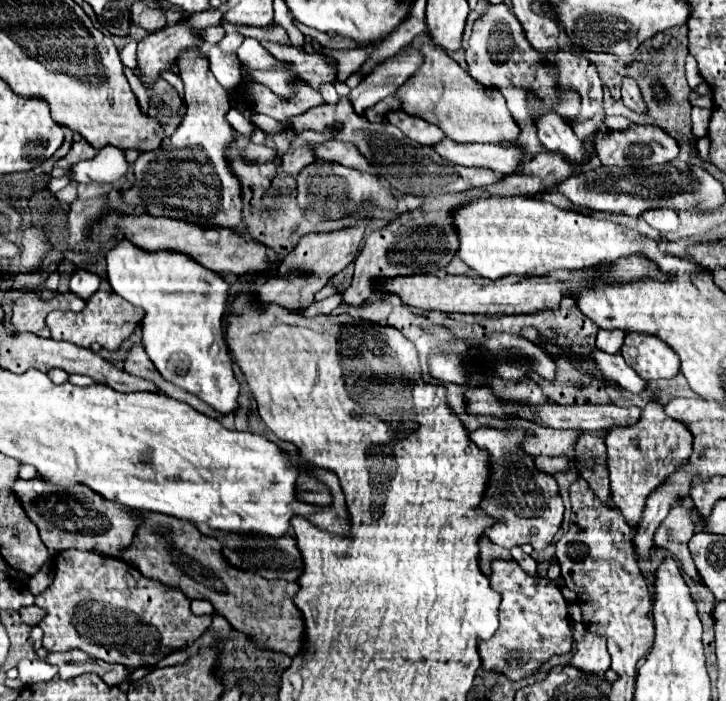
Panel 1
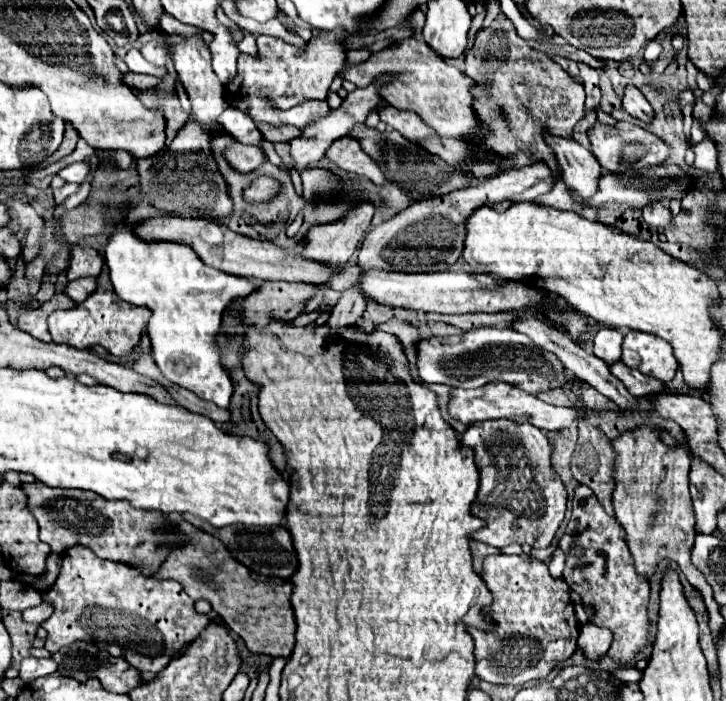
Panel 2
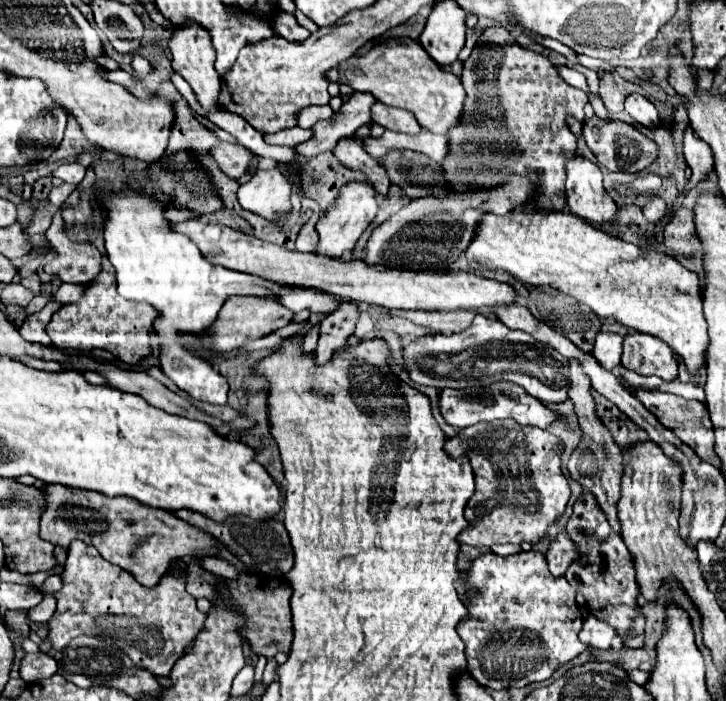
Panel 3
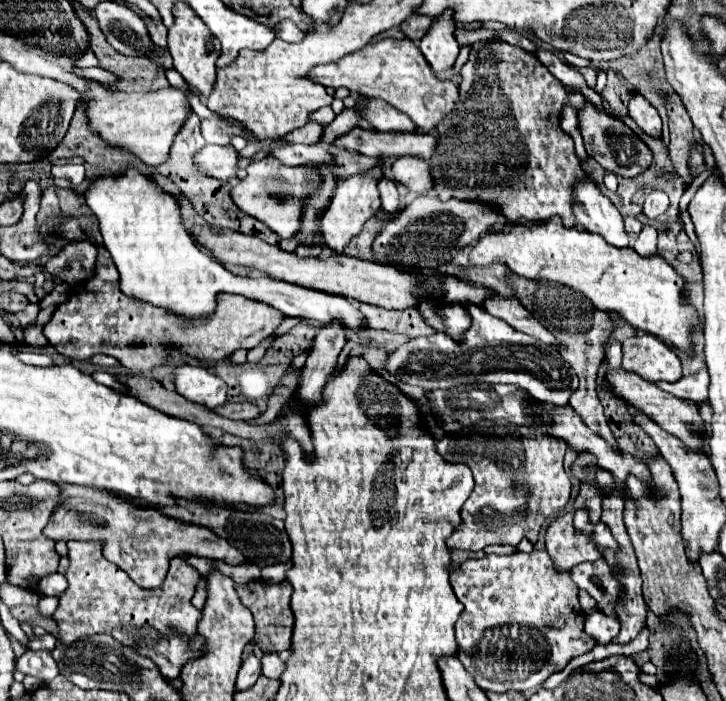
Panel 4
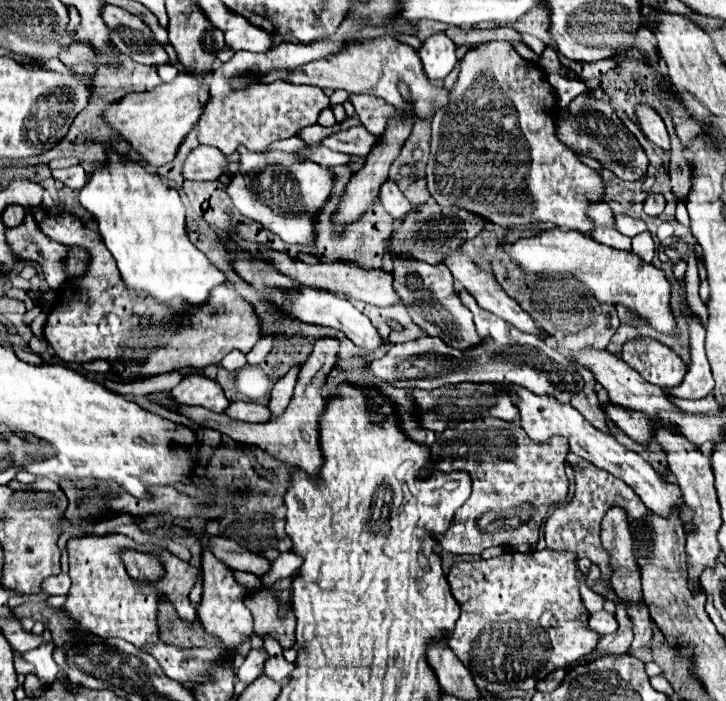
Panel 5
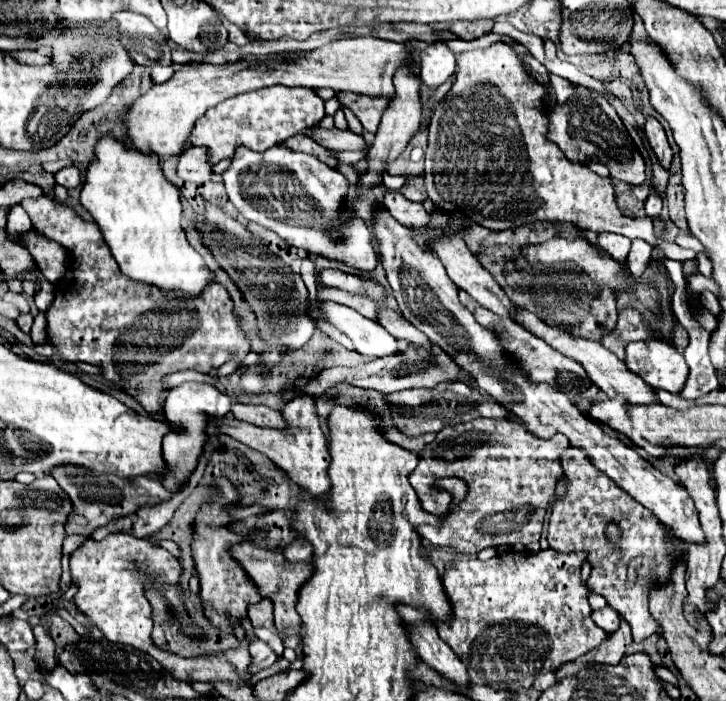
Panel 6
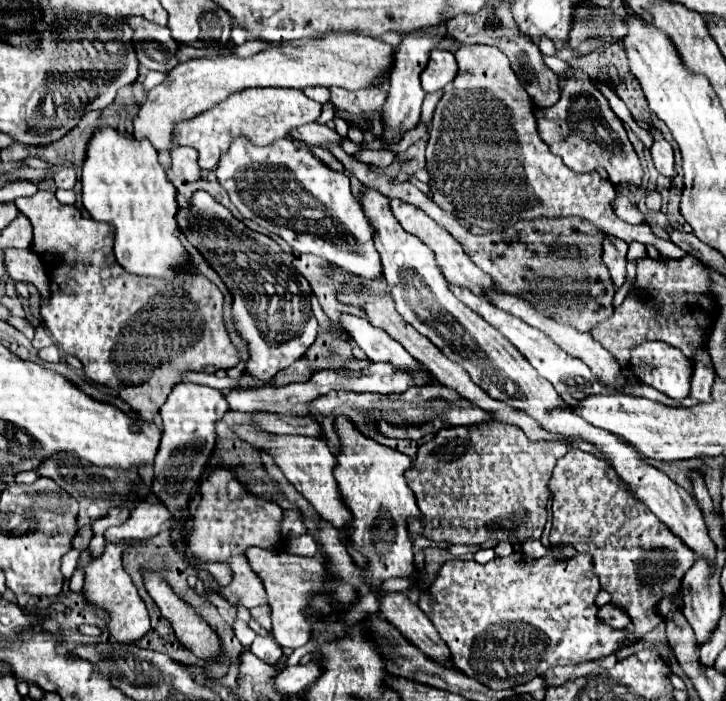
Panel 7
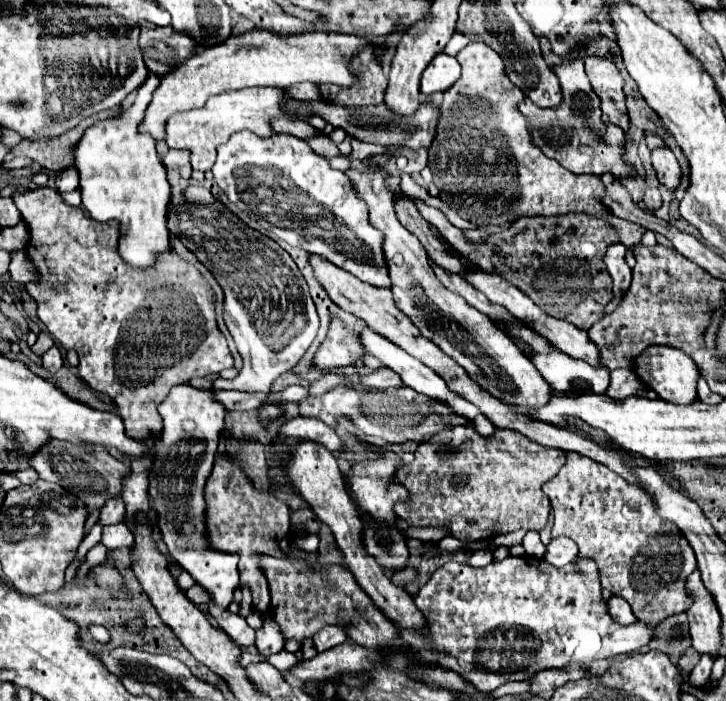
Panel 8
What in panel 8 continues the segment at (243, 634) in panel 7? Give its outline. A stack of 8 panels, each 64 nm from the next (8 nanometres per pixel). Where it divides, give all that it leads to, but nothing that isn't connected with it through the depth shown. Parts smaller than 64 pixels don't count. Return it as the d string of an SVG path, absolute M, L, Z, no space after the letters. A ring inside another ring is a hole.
M188 384L174 386L166 400L158 406L164 420L162 438L154 454L152 470L148 472L148 494L152 498L152 510L156 518L156 528L166 546L170 560L186 570L196 584L200 584L208 596L208 616L214 618L220 630L224 630L240 646L254 644L254 630L238 614L232 614L228 606L232 604L234 590L240 586L238 556L224 554L210 546L206 534L206 500L204 486L212 472L214 456L218 450L218 440L224 430L226 410L212 398L210 390L196 390ZM174 452L176 456L168 456Z

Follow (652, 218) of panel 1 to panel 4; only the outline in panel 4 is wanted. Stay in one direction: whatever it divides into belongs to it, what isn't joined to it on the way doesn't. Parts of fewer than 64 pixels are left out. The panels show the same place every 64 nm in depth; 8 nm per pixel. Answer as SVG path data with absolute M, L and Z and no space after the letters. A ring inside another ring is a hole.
M660 190L650 192L646 196L646 200L644 200L644 214L648 218L658 218L660 214L666 212L666 208L668 208L668 196L664 192L660 192Z

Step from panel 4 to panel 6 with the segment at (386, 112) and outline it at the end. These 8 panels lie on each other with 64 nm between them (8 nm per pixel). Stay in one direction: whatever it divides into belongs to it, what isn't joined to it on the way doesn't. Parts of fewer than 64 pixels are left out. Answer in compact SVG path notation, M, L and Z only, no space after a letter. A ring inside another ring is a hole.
M336 92L336 98L342 108L348 108L356 114L356 118L362 122L364 130L376 132L380 124L380 116L384 108L388 106L388 100L384 96L366 96L366 94L352 94L352 92Z

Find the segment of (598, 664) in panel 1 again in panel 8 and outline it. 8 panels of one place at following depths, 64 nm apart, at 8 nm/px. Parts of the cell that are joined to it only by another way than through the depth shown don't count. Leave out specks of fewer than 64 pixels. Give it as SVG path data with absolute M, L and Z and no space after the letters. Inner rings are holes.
M612 596L612 598L608 600L608 606L610 606L610 616L612 616L612 620L616 620L618 624L628 626L628 624L634 624L634 622L636 622L634 612L632 612L630 604L628 604L624 598Z

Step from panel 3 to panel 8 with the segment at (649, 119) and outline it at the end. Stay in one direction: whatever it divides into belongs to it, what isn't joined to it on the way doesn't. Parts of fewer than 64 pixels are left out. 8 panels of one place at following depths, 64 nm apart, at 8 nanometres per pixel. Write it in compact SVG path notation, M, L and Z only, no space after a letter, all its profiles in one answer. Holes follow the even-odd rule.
M668 148L652 150L652 166L656 170L658 182L664 184L668 190L676 190L680 186L682 168L672 150L668 150Z

